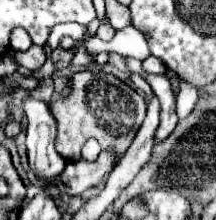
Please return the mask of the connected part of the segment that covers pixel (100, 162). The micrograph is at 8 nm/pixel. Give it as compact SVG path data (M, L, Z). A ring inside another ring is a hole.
M111 148L103 150L95 162L87 162L83 158L77 162L67 162L61 174L61 182L67 184L67 194L71 196L83 194L83 190L97 186L101 178L117 166L117 162L119 162L119 156Z

